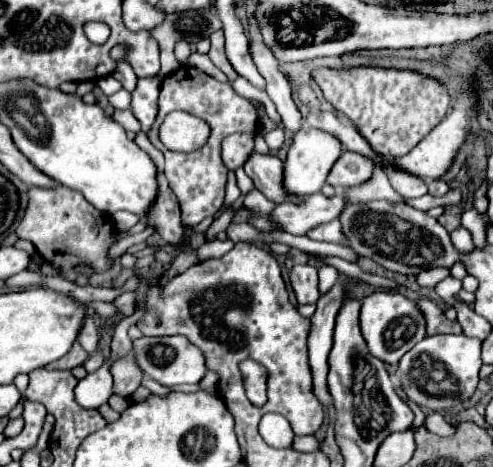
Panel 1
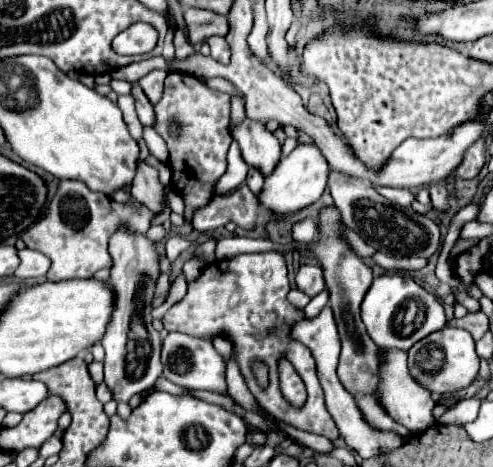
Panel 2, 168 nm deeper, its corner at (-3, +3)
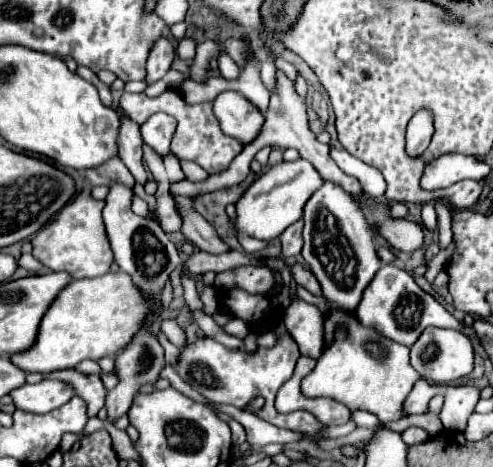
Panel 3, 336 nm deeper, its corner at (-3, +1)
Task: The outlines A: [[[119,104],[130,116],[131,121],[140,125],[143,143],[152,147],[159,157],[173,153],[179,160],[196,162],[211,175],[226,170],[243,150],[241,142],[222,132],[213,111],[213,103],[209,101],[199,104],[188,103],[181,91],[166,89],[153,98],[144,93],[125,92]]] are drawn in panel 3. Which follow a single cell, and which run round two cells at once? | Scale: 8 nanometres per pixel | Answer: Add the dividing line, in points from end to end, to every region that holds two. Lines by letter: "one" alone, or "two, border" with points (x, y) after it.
A: two, border (140, 125), (153, 113), (167, 113), (174, 120), (174, 131), (170, 141), (171, 152)

